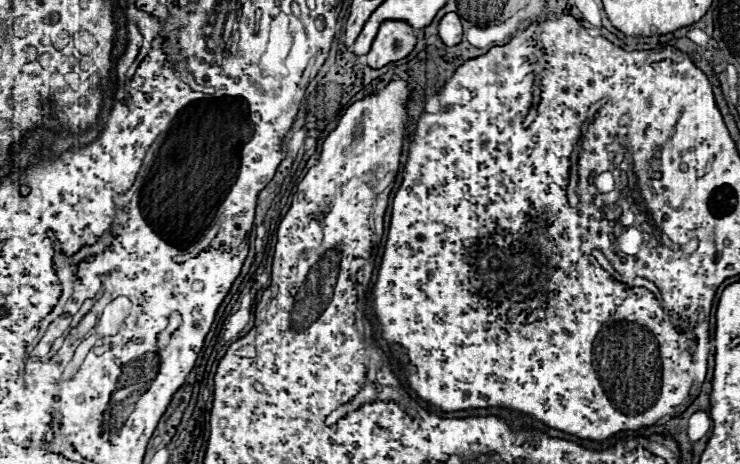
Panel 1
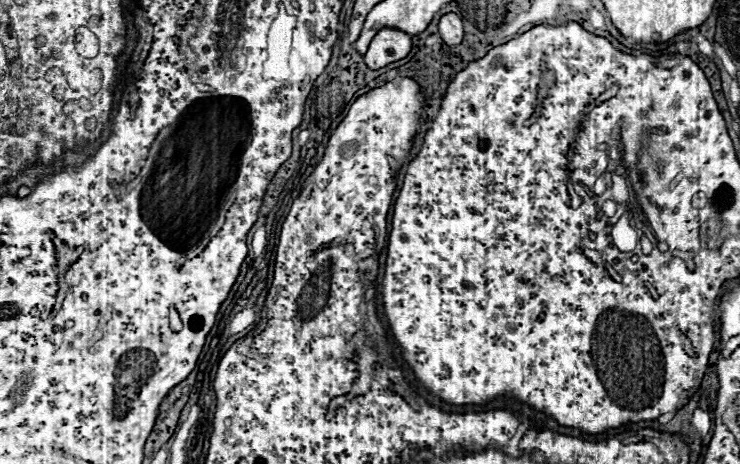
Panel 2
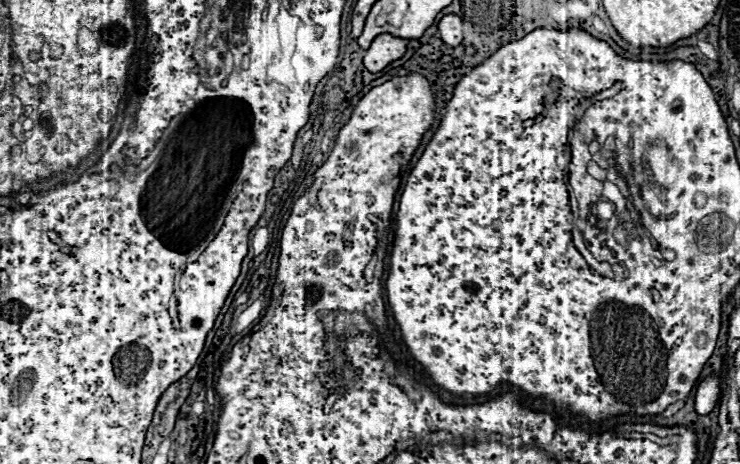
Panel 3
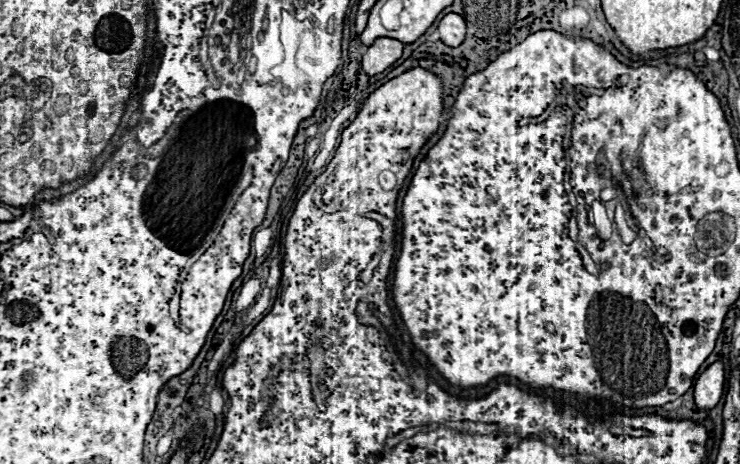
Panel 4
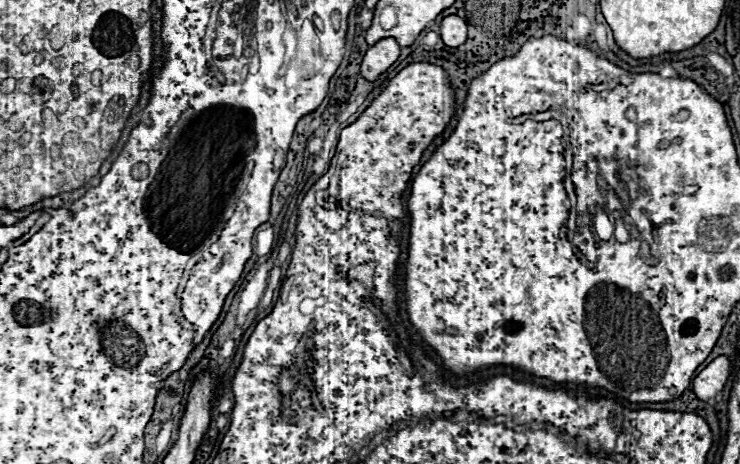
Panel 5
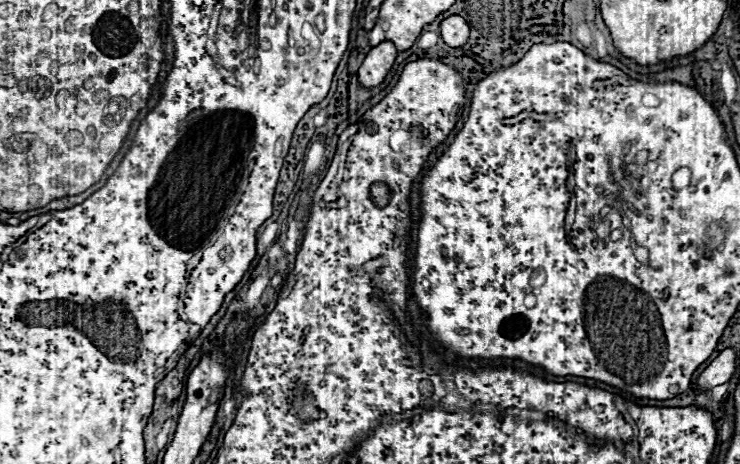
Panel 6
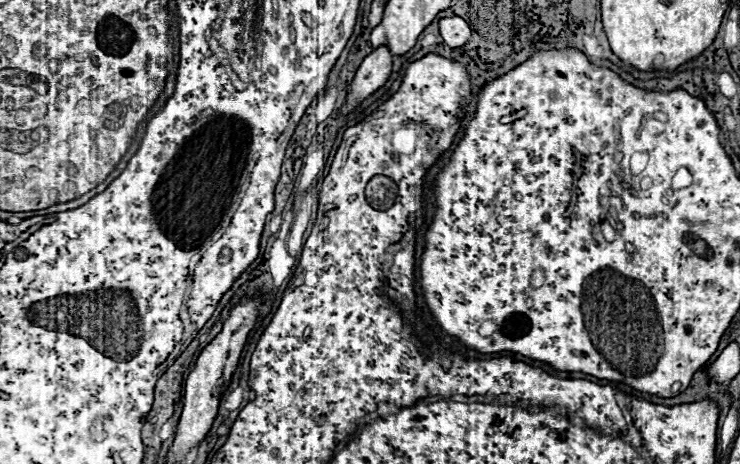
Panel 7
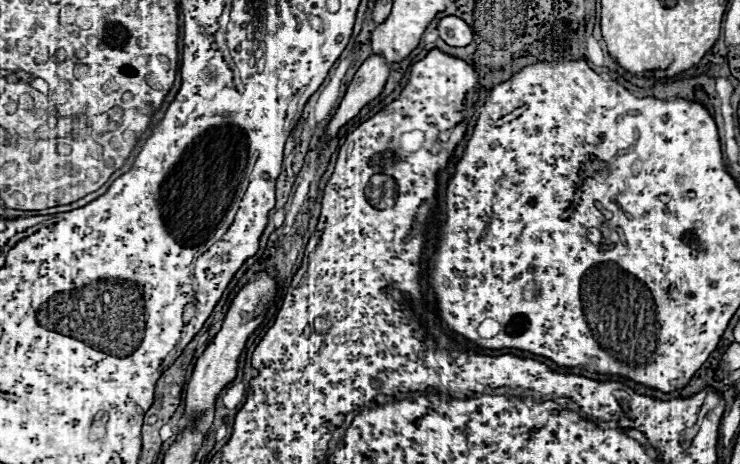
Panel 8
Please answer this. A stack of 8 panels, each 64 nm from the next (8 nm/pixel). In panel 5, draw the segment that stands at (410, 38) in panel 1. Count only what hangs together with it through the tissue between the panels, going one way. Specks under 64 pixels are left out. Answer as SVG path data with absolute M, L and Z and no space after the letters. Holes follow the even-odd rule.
M384 38L380 40L378 44L370 46L364 60L362 60L362 68L360 68L360 74L374 82L380 78L382 72L386 72L394 62L396 58L400 56L400 46L396 44L396 40L392 38Z

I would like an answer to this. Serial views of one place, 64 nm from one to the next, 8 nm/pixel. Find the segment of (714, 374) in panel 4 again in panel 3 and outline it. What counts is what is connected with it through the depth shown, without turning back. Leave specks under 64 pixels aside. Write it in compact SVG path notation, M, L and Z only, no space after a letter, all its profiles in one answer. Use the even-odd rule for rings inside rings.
M706 376L698 388L696 388L696 412L708 414L720 398L720 378L718 376Z

